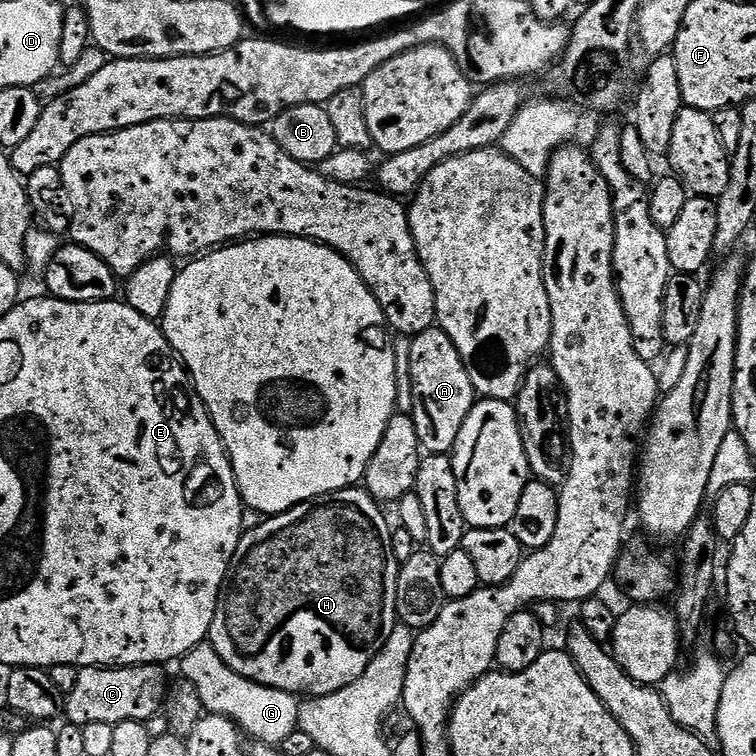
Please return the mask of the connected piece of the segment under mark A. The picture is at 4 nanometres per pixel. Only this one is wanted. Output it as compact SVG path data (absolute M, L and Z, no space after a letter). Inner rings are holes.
M439 326L430 327L422 334L411 337L408 346L408 373L412 383L410 415L414 422L414 430L418 430L421 449L428 454L451 453L458 438L458 430L462 430L462 422L466 422L466 414L470 414L472 405L478 399L478 393L470 382L470 374L466 374L466 366L454 342L450 342L448 335Z

